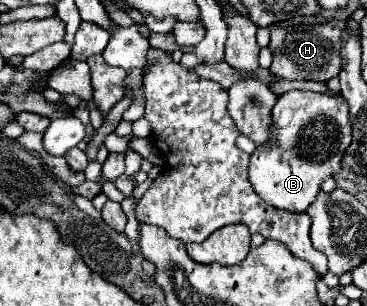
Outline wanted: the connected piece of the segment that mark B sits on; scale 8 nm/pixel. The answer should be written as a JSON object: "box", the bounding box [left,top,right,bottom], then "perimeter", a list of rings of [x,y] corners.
{"box":[249,91,351,213],"perimeter":[[[287,91],[273,107],[273,133],[269,145],[255,149],[249,165],[249,181],[269,205],[289,213],[303,213],[315,201],[325,177],[341,169],[341,159],[351,143],[349,107],[343,97]]]}

